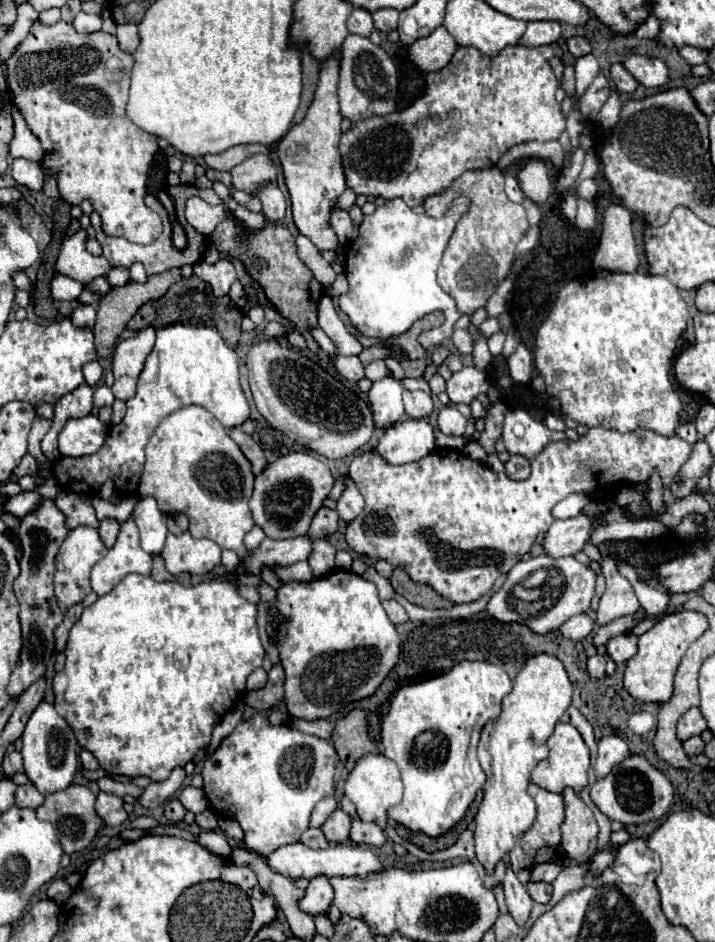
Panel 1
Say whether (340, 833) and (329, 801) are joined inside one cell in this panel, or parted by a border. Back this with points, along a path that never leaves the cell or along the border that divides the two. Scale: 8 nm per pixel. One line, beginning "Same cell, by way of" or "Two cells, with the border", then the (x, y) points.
Two cells, with the border (321, 828), (330, 817), (330, 814), (340, 806)

